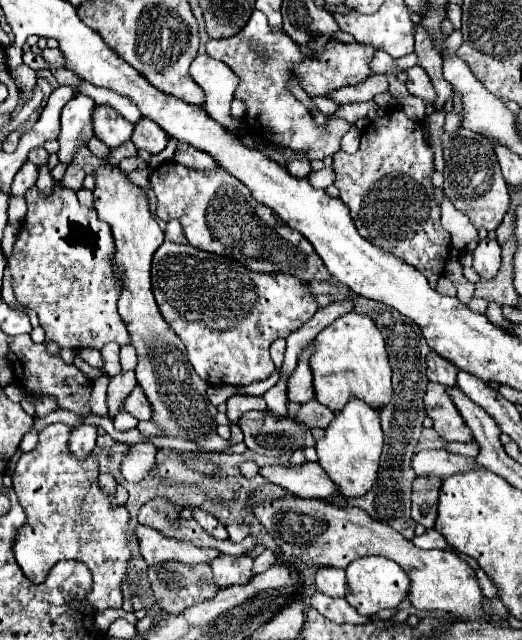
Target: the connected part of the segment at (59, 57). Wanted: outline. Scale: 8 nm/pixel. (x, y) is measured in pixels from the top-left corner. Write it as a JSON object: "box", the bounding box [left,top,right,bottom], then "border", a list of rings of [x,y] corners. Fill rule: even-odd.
{"box":[41,48,65,70],"border":[[[45,48],[43,52],[41,52],[41,56],[45,58],[45,62],[53,68],[53,70],[59,70],[59,68],[63,68],[65,66],[65,56],[63,56],[63,52],[57,48],[57,50],[49,50],[49,48]]]}

